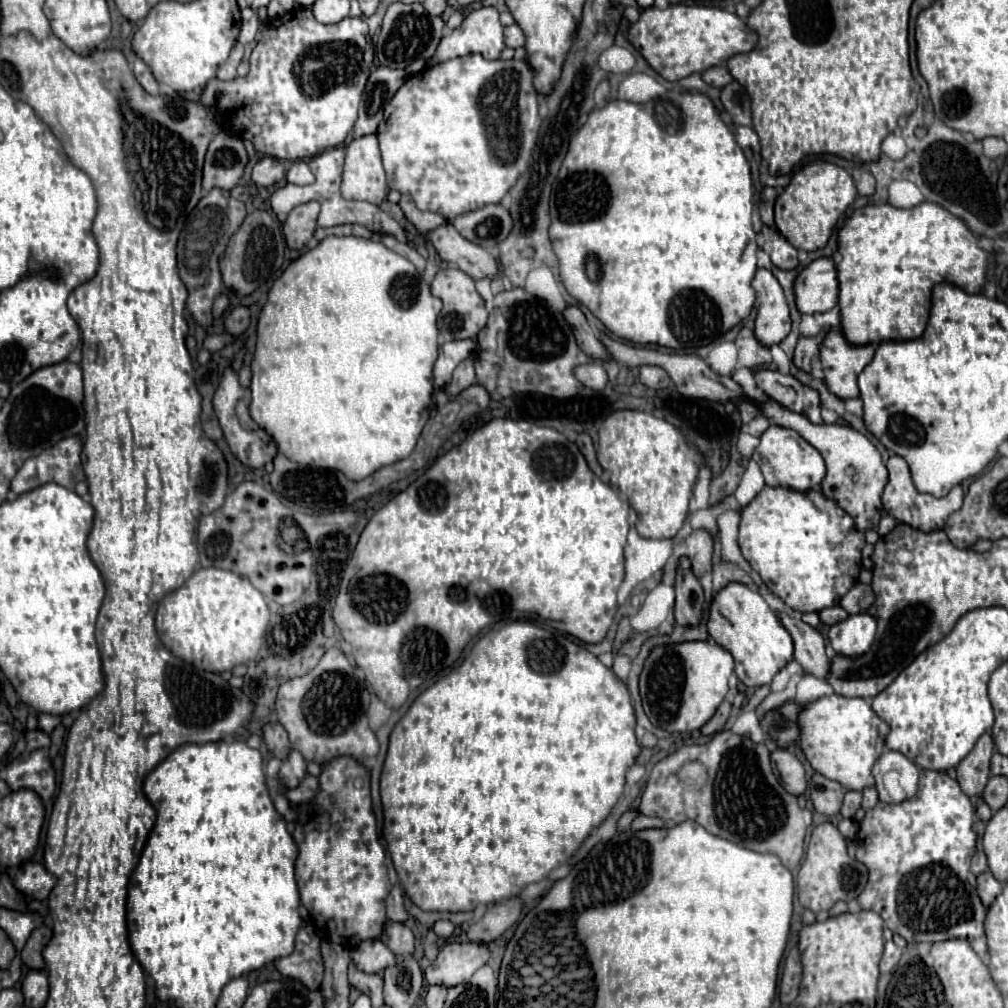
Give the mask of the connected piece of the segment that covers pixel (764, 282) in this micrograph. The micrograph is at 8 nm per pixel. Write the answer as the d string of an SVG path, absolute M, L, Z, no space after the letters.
M757 269L751 285L759 301L757 319L755 319L757 339L763 345L781 343L791 331L791 319L779 281L773 277L769 269Z

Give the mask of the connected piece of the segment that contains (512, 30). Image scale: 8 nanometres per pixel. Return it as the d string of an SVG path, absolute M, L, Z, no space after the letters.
M519 25L505 27L505 45L511 47L511 49L517 49L517 47L523 47L525 45L525 35L519 29Z

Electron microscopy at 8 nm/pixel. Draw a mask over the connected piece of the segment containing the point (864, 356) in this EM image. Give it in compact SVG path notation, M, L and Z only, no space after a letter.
M839 327L829 329L819 347L819 359L823 363L825 385L829 391L841 399L859 397L857 377L873 359L873 353L873 345L853 345L845 339Z

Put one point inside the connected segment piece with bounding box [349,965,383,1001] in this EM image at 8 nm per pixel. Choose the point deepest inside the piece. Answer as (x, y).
(368, 984)

